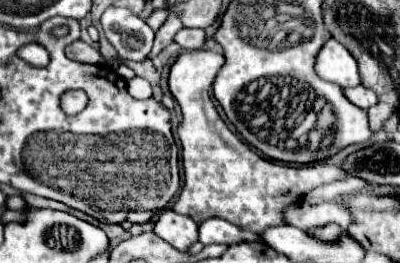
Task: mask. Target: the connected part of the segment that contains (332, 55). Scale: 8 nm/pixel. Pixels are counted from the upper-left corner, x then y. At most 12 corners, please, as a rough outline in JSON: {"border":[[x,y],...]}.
{"border":[[330,38],[316,72],[342,88],[358,86],[352,54]]}

